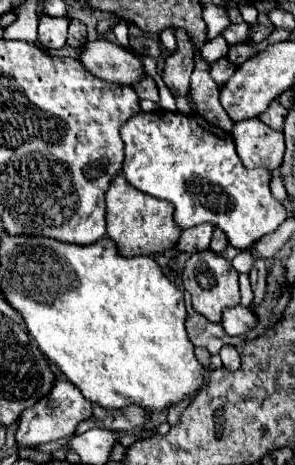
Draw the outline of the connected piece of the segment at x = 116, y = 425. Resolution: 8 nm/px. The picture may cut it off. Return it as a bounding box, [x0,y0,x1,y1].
[77,406,147,434]

